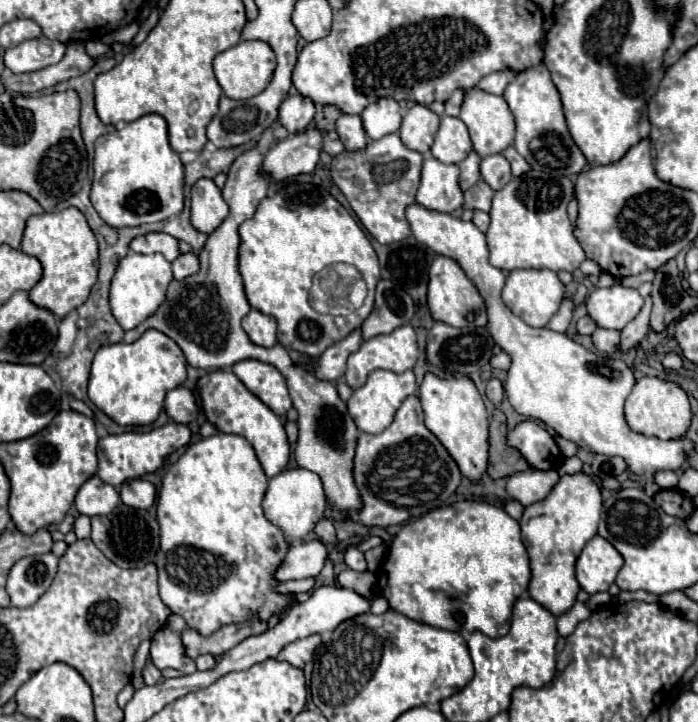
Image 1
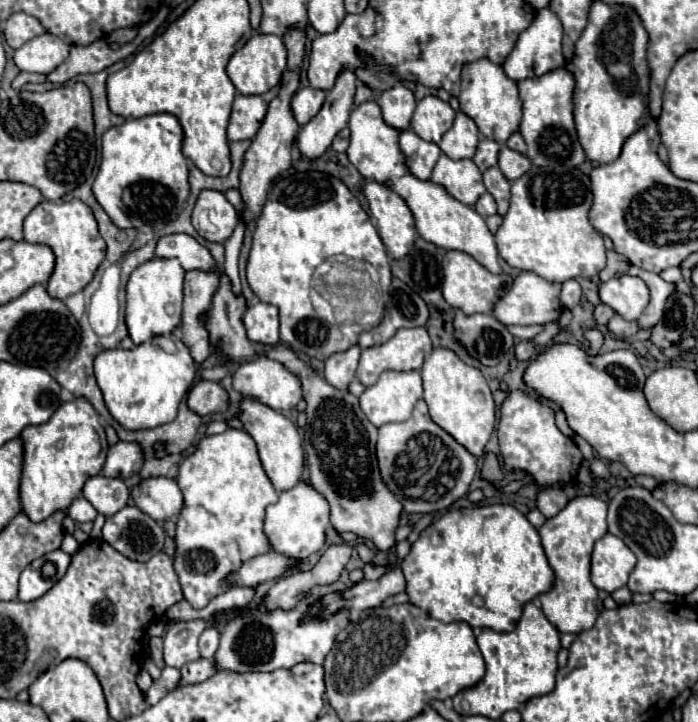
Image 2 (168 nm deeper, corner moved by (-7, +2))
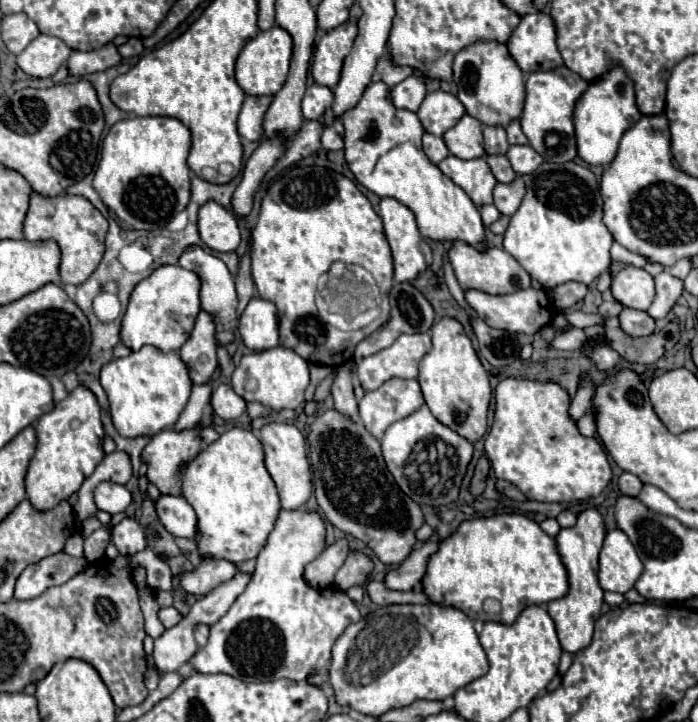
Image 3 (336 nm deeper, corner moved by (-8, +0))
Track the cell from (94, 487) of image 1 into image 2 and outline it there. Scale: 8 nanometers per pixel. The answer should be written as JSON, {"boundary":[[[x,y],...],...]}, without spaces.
{"boundary":[[[102,474],[88,478],[82,496],[104,516],[112,516],[128,504],[130,490],[120,478],[106,478]]]}

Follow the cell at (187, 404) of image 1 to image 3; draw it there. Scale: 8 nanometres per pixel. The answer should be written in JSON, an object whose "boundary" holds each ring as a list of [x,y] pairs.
{"boundary":[[[219,384],[211,394],[211,406],[223,420],[235,420],[247,410],[247,402],[233,392],[229,384]]]}

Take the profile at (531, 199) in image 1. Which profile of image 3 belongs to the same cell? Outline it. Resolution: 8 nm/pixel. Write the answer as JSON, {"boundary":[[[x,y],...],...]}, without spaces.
{"boundary":[[[543,162],[535,172],[525,176],[527,194],[519,206],[519,210],[511,216],[509,228],[503,236],[503,248],[529,272],[529,276],[541,284],[545,290],[551,290],[565,282],[595,282],[609,266],[611,266],[611,244],[613,236],[603,224],[603,200],[599,194],[599,182],[595,174],[579,166],[577,162],[567,164],[551,164]]]}

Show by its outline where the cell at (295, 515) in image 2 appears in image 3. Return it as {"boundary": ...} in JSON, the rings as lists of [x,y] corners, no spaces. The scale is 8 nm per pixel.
{"boundary":[[[281,510],[265,548],[257,556],[257,566],[251,582],[247,584],[245,592],[233,602],[229,612],[209,626],[207,644],[191,656],[191,668],[203,674],[229,674],[233,678],[241,678],[243,682],[267,682],[279,678],[305,680],[311,670],[329,666],[331,648],[335,640],[345,632],[349,624],[359,622],[361,616],[355,602],[351,602],[345,592],[337,592],[337,598],[327,598],[327,594],[321,594],[303,580],[303,568],[311,560],[315,560],[315,556],[319,556],[323,548],[325,524],[319,514],[301,510]]]}

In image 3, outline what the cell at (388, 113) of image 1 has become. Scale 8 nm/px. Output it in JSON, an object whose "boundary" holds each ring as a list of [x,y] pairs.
{"boundary":[[[409,76],[409,78],[405,78],[403,82],[399,82],[391,90],[393,104],[397,108],[407,108],[407,110],[413,110],[413,112],[417,112],[417,108],[423,102],[425,94],[427,94],[425,80],[419,78],[419,76]]]}

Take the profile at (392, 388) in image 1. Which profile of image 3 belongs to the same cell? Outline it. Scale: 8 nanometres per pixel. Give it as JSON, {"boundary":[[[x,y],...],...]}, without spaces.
{"boundary":[[[391,378],[377,390],[365,392],[359,402],[359,416],[377,440],[383,438],[383,432],[397,420],[407,418],[423,404],[423,394],[417,380]]]}

